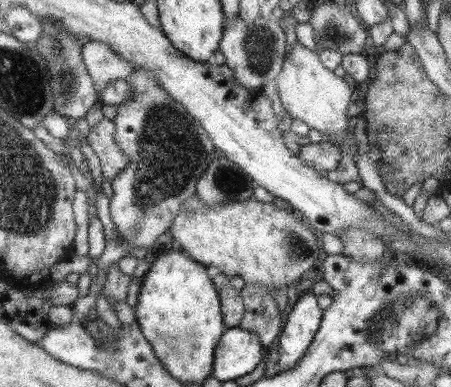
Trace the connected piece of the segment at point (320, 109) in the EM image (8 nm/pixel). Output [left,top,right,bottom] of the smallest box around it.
[276,43,351,145]

